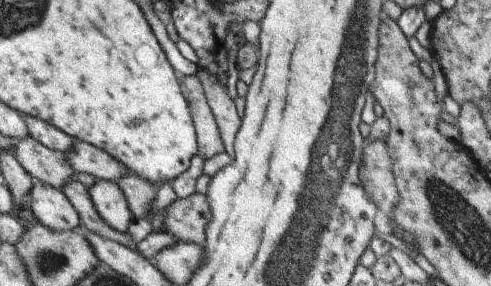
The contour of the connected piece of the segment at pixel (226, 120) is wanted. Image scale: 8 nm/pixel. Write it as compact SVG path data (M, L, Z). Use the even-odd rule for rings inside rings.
M197 67L196 76L202 84L208 108L214 117L220 140L224 145L224 152L232 158L234 156L233 142L241 118L234 109L234 102L228 97L226 88L205 70Z

